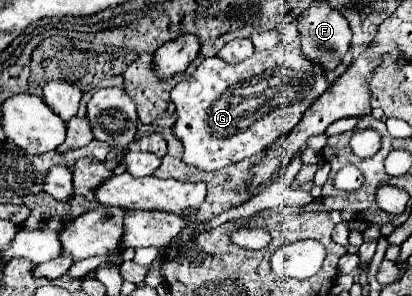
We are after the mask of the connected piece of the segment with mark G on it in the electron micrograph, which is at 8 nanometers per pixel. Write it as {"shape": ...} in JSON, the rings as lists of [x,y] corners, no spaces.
{"shape":[[[301,37],[291,43],[279,43],[269,51],[255,51],[241,63],[223,63],[221,57],[205,59],[189,79],[177,83],[171,91],[171,101],[177,107],[177,123],[173,125],[175,137],[185,145],[183,161],[203,171],[221,169],[261,153],[275,139],[287,135],[303,117],[303,113],[327,91],[325,69],[301,55]]]}

